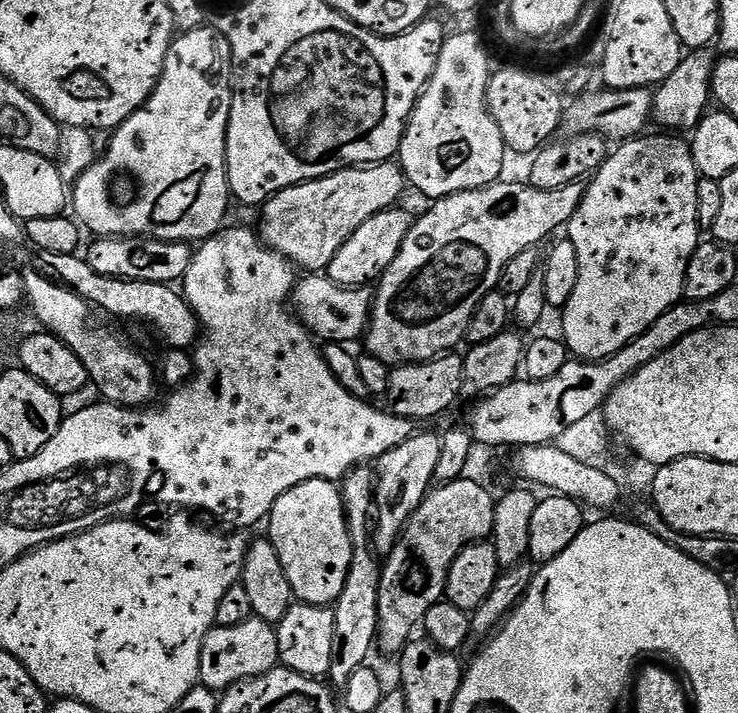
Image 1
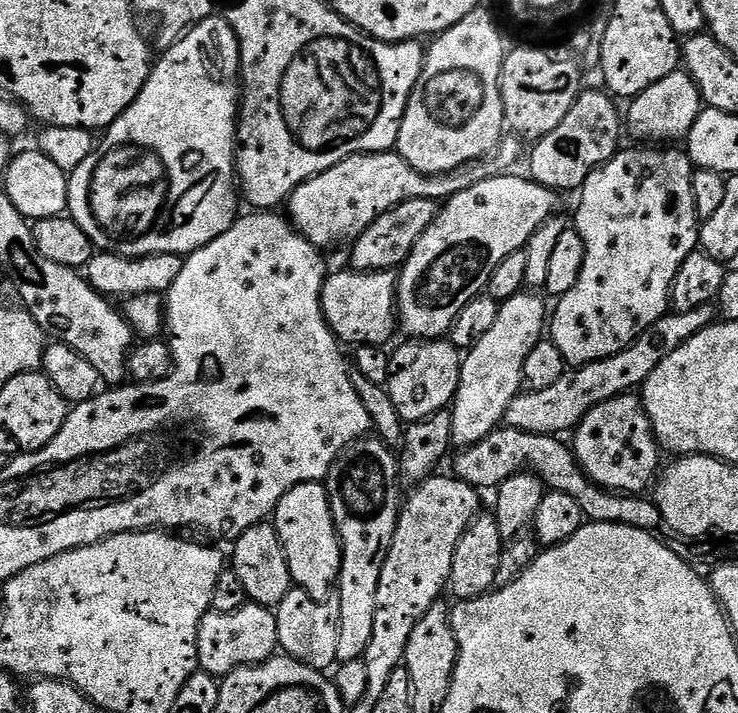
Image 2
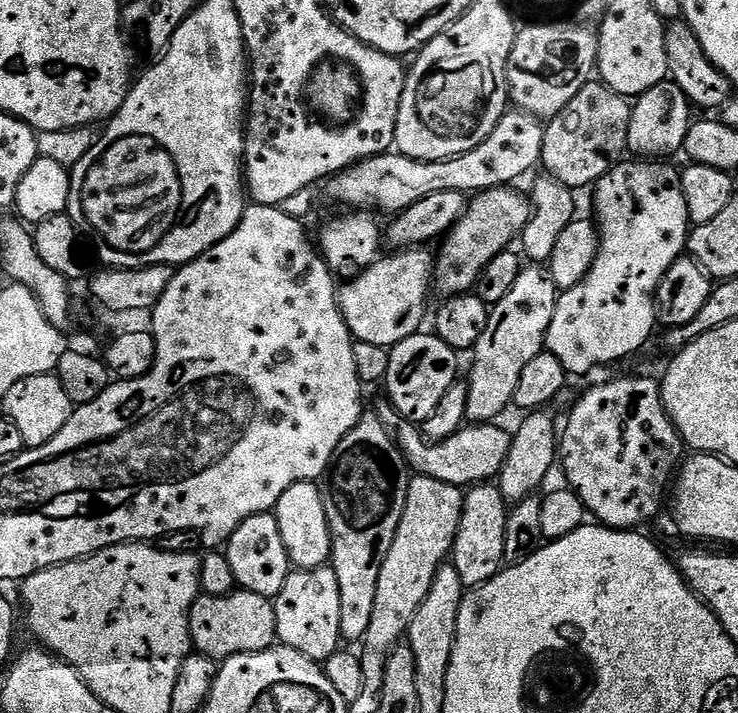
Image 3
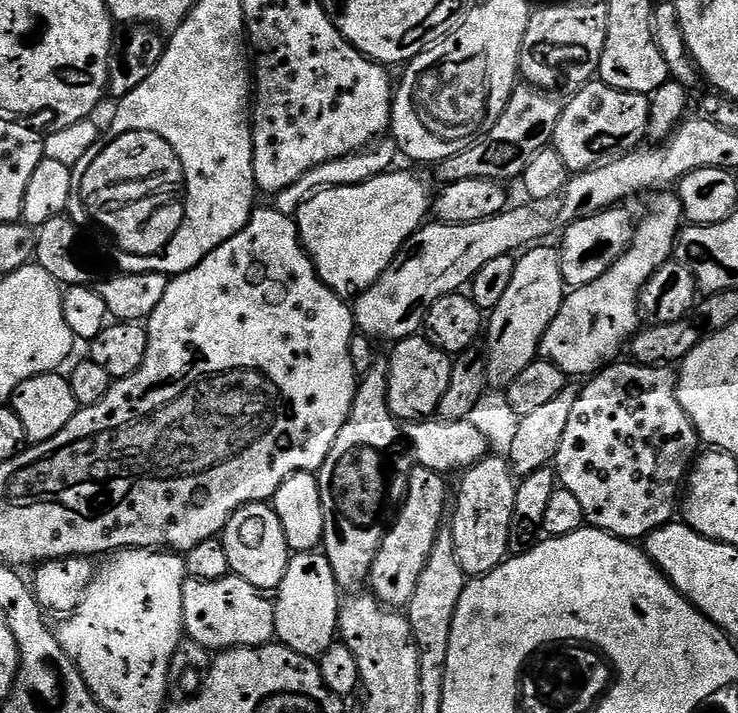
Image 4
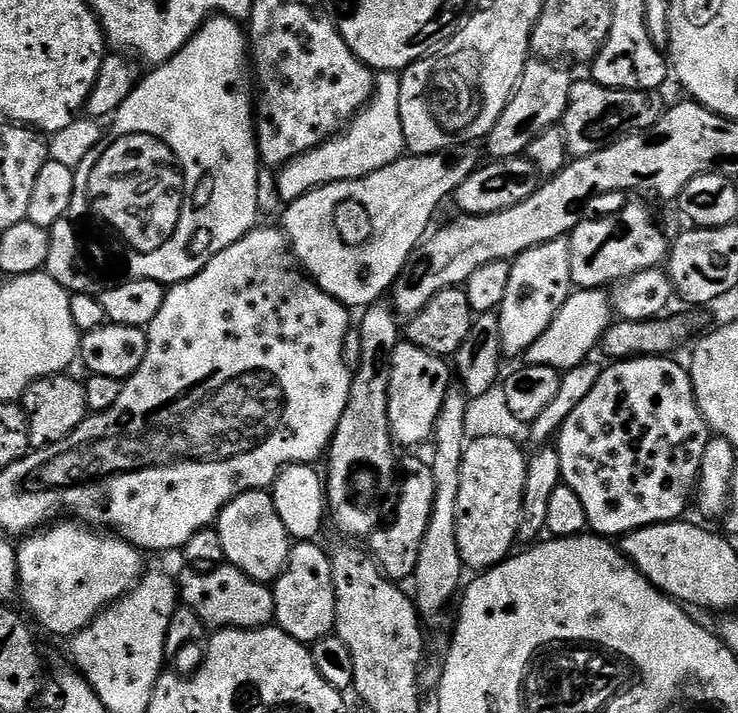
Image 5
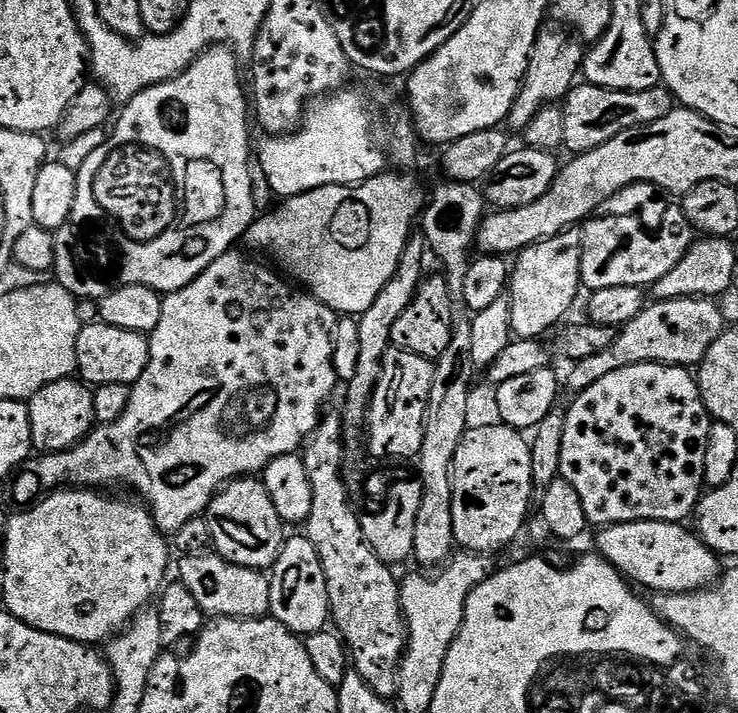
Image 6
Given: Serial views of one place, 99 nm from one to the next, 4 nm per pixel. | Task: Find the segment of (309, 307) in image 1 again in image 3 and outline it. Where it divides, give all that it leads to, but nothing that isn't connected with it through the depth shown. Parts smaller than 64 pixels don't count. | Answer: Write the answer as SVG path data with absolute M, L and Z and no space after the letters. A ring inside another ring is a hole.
M427 247L393 251L381 255L370 267L351 277L339 289L340 313L353 341L371 342L373 346L392 349L398 342L421 331L428 287L434 281L434 256Z

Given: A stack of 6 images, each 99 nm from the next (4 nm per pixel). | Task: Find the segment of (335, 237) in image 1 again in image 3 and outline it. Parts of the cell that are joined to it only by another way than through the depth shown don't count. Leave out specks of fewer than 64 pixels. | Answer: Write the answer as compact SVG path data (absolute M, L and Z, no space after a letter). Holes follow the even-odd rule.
M519 110L505 111L504 117L494 126L490 138L474 150L470 150L461 156L455 156L449 160L411 160L408 156L399 154L385 154L372 156L369 160L361 160L359 164L353 164L351 168L331 177L332 196L342 203L348 204L352 210L376 210L381 208L387 214L401 212L403 208L414 206L414 202L422 202L422 198L430 198L430 194L443 194L445 190L454 190L465 194L485 192L491 188L507 188L515 185L515 180L520 180L532 167L540 164L542 154L542 142L544 141L545 125L528 112Z

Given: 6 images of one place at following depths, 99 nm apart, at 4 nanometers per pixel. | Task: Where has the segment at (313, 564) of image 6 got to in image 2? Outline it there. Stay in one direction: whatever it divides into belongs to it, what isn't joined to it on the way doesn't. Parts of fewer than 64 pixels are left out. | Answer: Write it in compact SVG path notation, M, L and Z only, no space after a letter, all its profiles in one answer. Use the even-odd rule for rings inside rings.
M293 586L275 608L278 622L279 651L293 656L298 662L317 670L328 670L336 664L338 654L338 630L340 629L339 603L315 600L306 590Z

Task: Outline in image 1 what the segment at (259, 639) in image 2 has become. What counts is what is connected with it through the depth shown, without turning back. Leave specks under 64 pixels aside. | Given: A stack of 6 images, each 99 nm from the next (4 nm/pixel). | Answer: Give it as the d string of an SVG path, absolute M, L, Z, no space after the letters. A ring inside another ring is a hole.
M253 618L242 622L242 626L214 626L202 642L200 684L220 694L244 680L266 674L279 664L278 638L273 625Z

